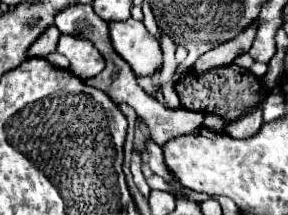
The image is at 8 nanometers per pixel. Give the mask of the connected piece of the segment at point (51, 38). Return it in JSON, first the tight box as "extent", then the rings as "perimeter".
{"extent":[27,26,59,58],"perimeter":[[[49,26],[49,30],[45,30],[45,34],[41,34],[41,38],[37,38],[37,42],[33,46],[29,46],[27,58],[37,58],[37,56],[47,56],[51,50],[55,50],[57,46],[57,38],[59,38],[59,30],[57,26]]]}

